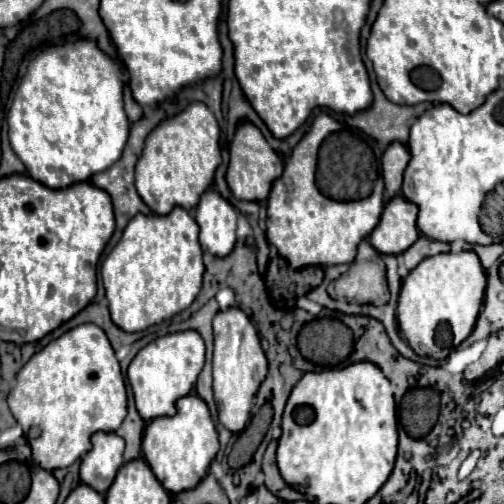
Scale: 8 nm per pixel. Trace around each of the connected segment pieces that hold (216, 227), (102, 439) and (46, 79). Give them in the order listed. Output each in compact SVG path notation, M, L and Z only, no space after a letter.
M209 188L197 208L195 220L201 228L199 242L205 252L215 256L227 256L235 246L237 210L215 190Z
M97 432L91 436L93 448L81 460L81 482L105 494L123 464L125 440L115 432Z
M95 40L49 46L29 60L9 112L11 122L7 116L7 124L11 146L33 180L47 188L65 188L89 180L93 174L107 170L119 160L127 144L129 120L123 108L123 64L121 60L107 56Z

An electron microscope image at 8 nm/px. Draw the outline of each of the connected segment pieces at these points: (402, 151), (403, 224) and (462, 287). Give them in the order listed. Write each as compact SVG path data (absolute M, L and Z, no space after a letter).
M393 142L383 154L383 178L385 178L385 188L389 192L395 192L401 188L403 182L403 172L411 160L411 154L405 144Z
M395 196L385 204L379 224L369 234L369 242L381 254L401 254L417 238L417 208L405 196Z
M473 250L457 254L445 252L421 260L401 286L397 302L399 332L419 356L445 358L471 334L483 304L485 284L487 276L479 264L479 256Z

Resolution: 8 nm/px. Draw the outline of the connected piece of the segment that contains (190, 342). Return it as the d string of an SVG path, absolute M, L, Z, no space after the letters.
M197 330L173 332L141 348L127 370L135 394L135 406L141 418L149 422L159 416L173 416L175 400L193 390L195 380L203 368L203 362L205 362L205 344Z

